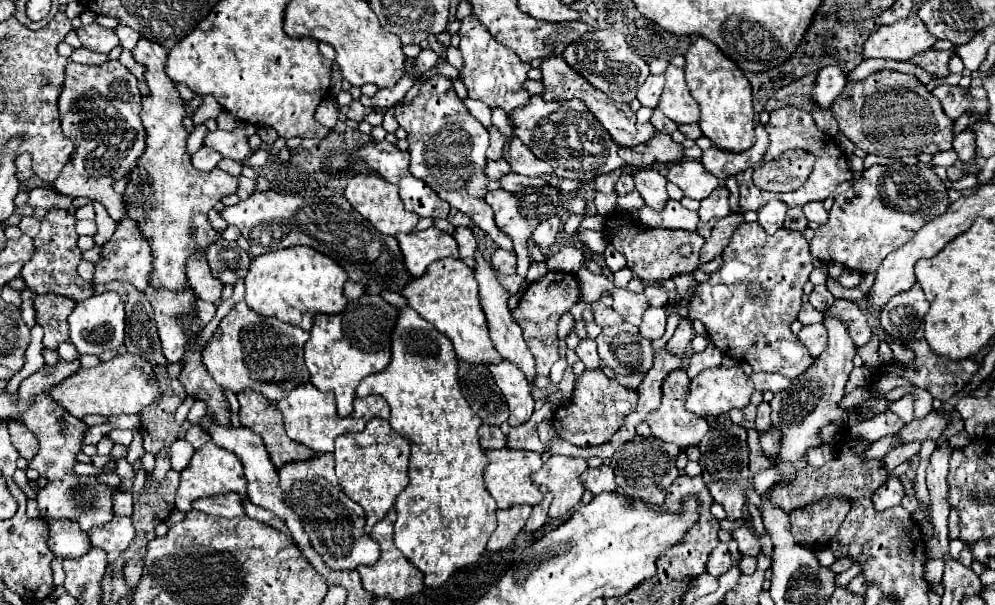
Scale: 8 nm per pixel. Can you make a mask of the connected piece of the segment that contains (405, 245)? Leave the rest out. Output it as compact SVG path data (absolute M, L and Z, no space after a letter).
M428 227L426 231L400 233L396 239L404 255L404 265L412 277L420 277L432 261L444 257L460 257L454 237L436 227Z

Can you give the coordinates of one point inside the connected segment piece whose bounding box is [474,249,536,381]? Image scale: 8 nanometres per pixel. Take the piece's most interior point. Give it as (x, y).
(504, 331)

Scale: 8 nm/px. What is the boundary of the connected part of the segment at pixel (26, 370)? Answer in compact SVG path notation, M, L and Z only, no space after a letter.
M36 325L32 327L32 341L30 341L30 347L26 349L26 363L22 367L20 373L16 373L12 379L10 379L10 385L6 387L4 393L14 393L18 391L18 385L20 381L24 381L26 377L30 377L32 373L36 373L40 367L44 367L44 359L42 359L42 327Z

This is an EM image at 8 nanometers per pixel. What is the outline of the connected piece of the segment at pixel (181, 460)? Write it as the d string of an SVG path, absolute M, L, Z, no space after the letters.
M178 439L176 443L172 443L170 451L172 451L170 461L172 461L172 469L174 469L174 471L186 469L186 465L190 463L190 459L192 459L192 455L194 455L194 447L192 447L186 439Z

